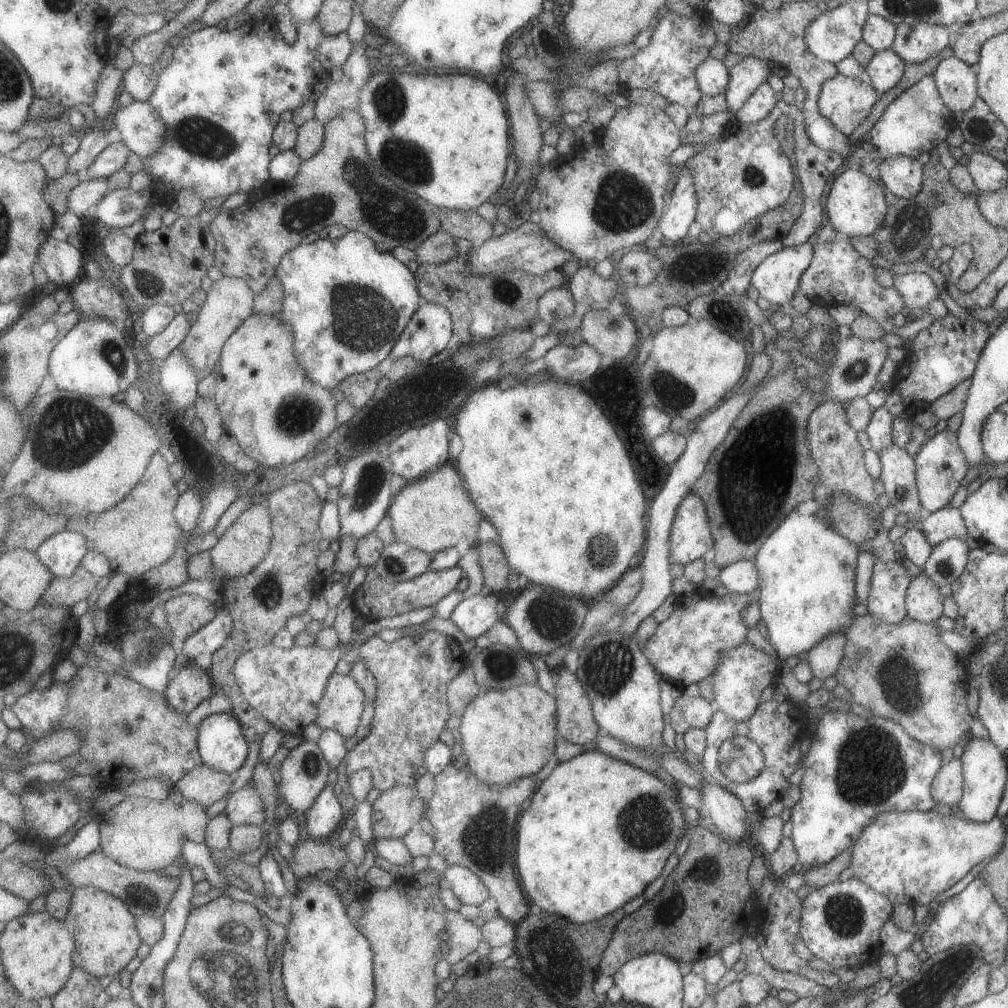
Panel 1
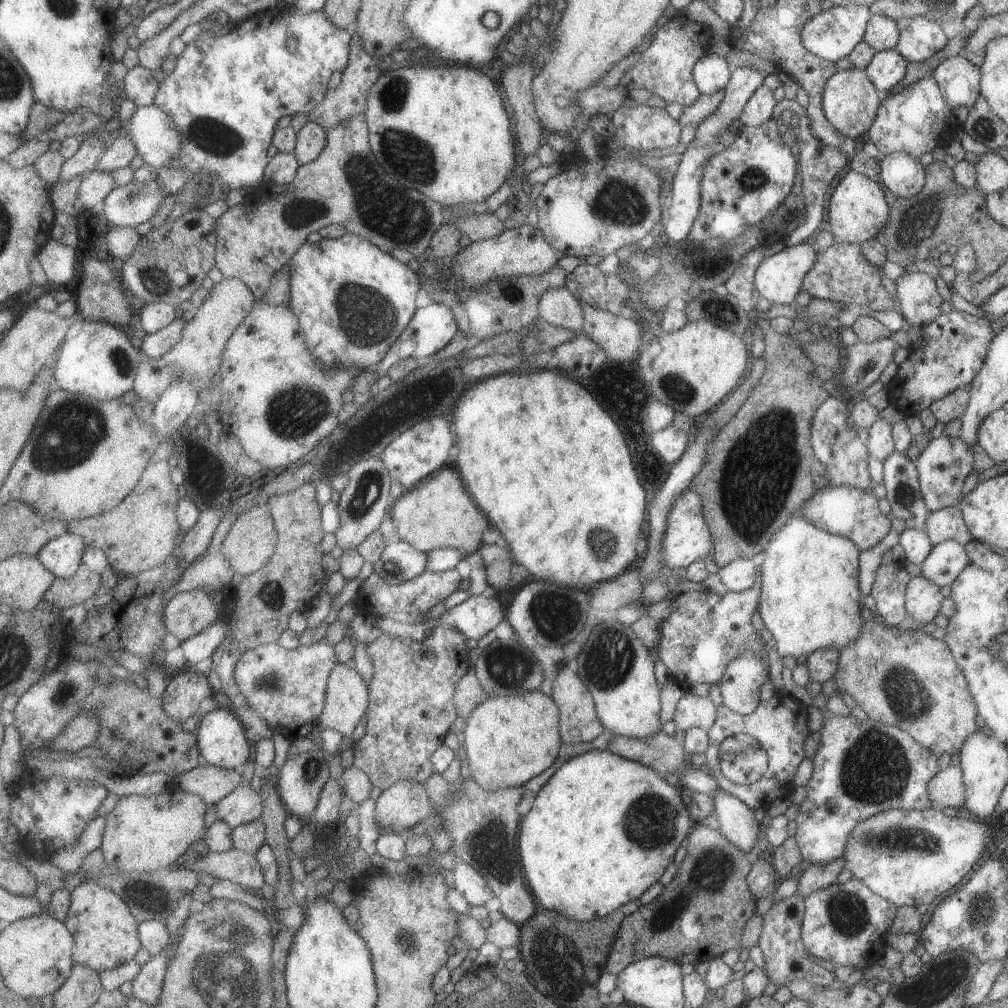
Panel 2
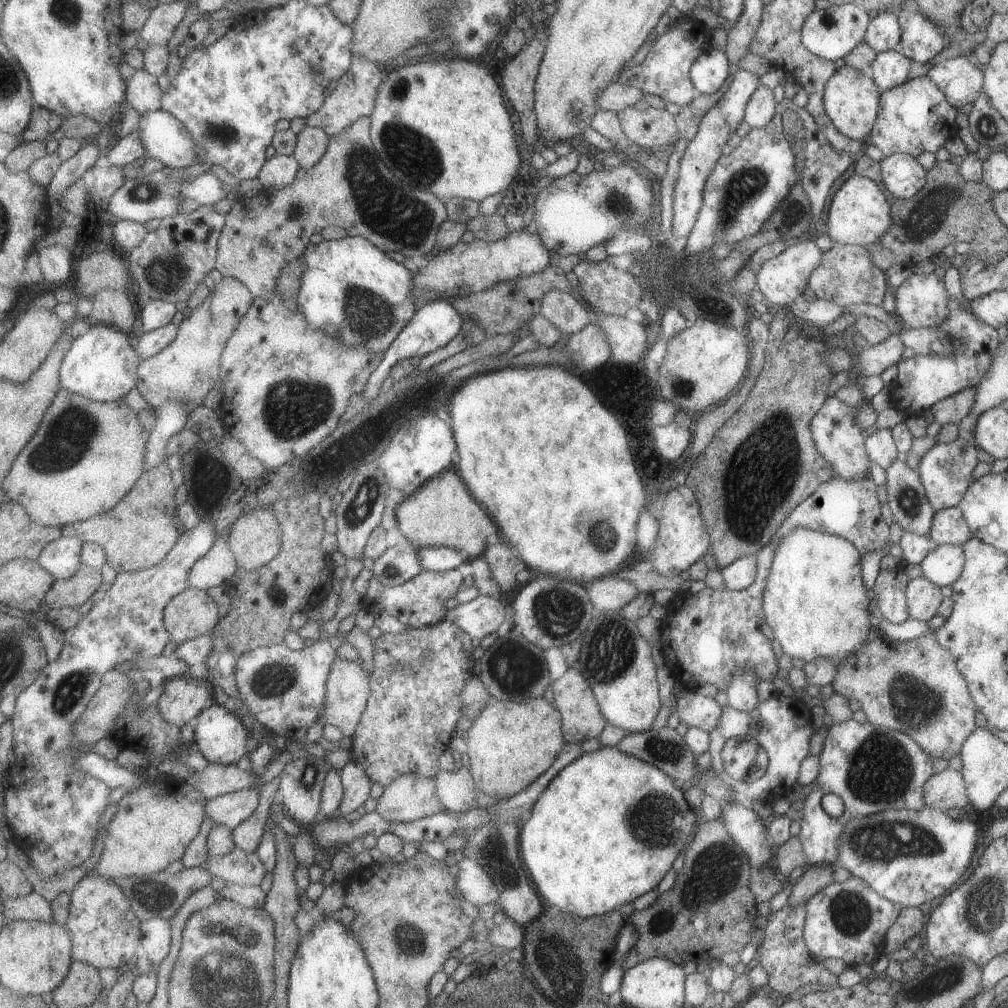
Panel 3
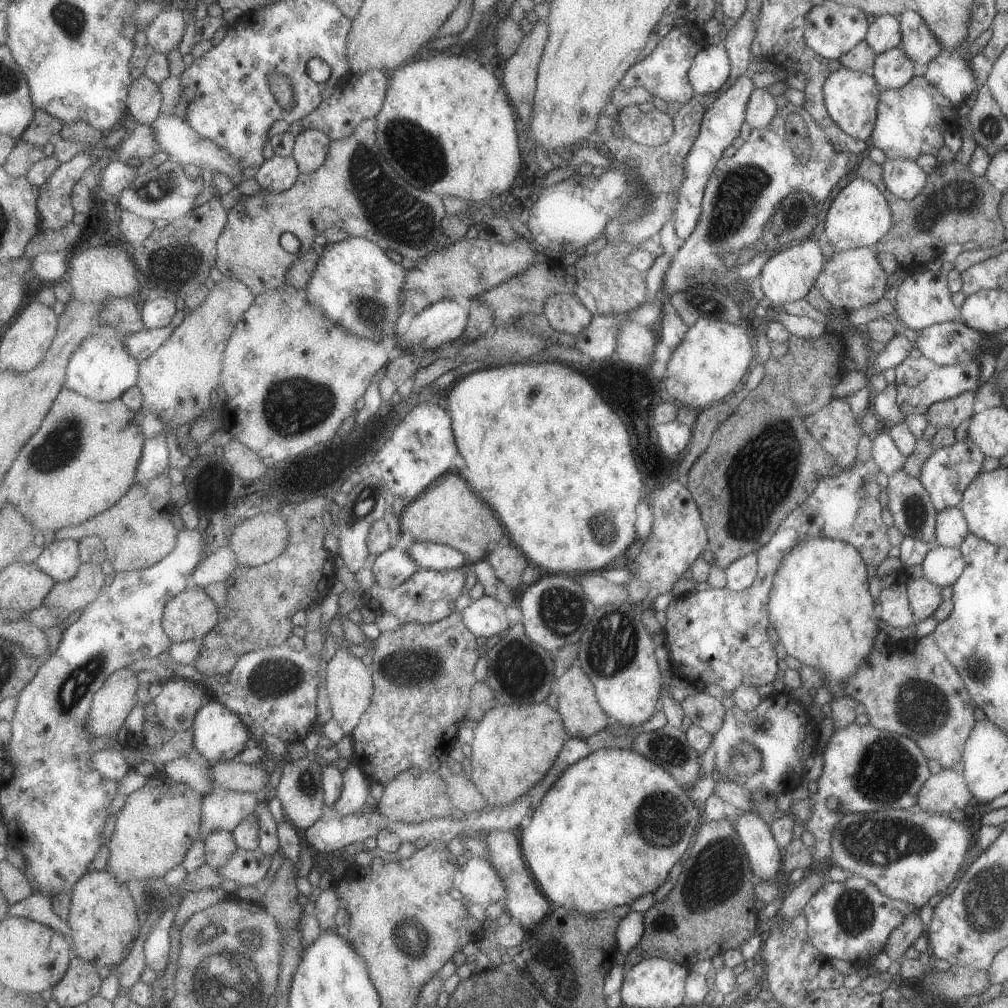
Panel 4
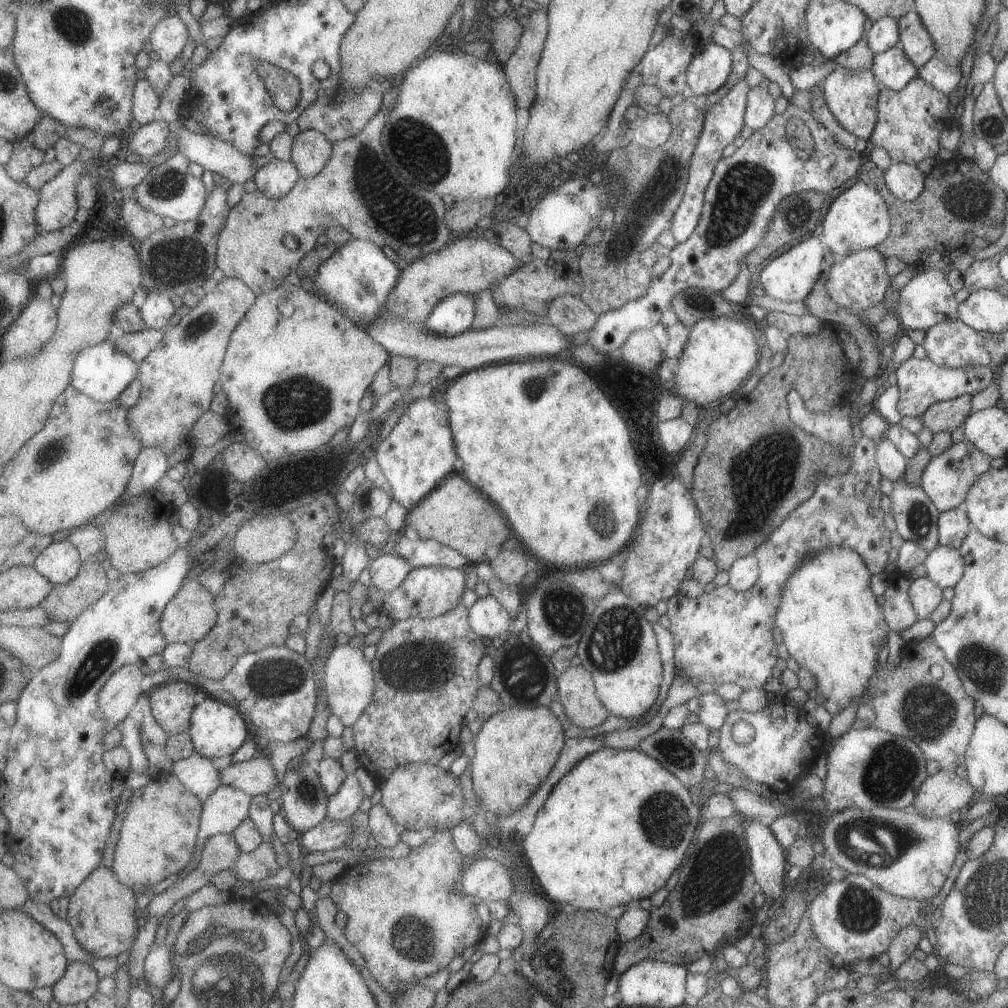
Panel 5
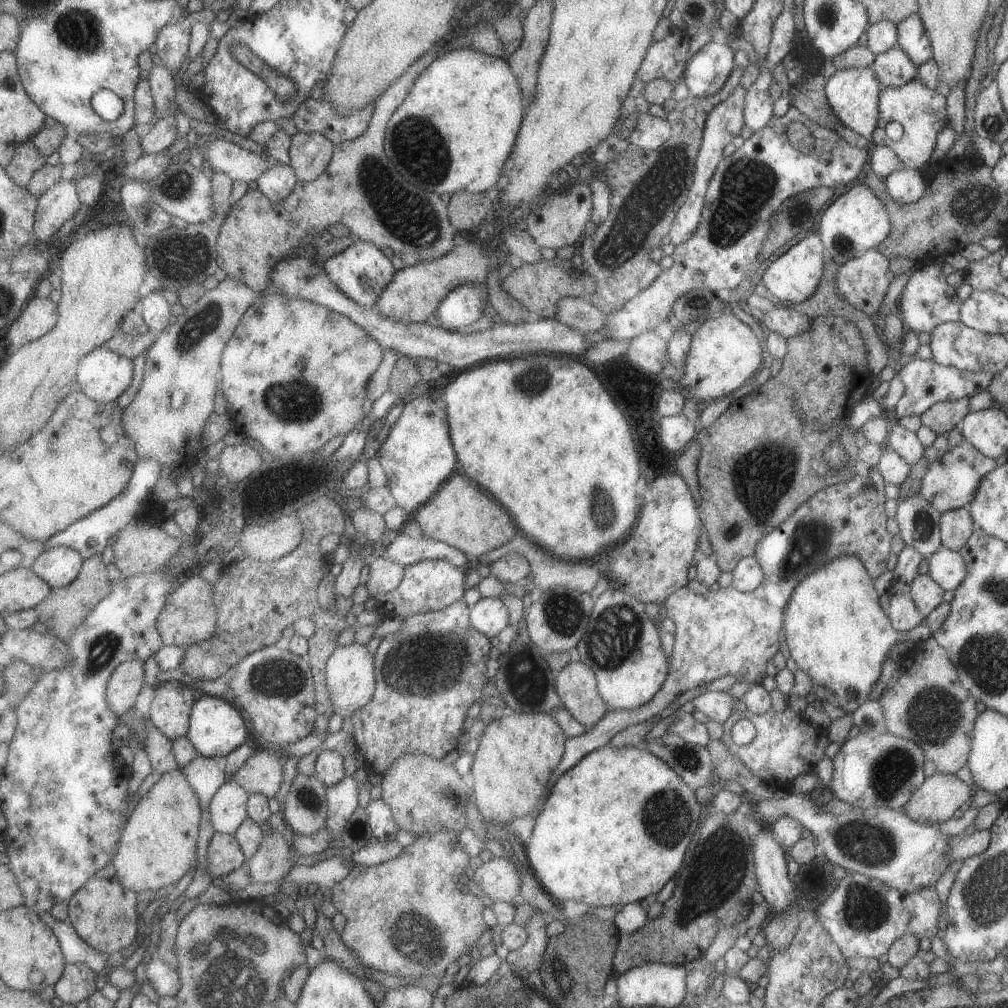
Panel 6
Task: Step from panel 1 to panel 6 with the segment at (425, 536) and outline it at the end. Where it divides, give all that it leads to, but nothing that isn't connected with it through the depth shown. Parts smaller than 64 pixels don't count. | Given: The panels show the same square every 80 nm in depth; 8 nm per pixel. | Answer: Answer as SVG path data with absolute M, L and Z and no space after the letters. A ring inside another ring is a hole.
M452 474L429 502L411 514L411 522L419 526L423 536L458 548L470 561L500 547L519 532L511 516L485 490L461 474Z

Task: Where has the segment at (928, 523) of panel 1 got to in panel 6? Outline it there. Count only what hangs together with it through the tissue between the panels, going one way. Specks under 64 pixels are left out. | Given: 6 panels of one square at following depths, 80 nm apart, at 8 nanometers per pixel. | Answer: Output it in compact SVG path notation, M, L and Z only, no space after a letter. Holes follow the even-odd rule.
M965 507L951 509L940 513L939 517L940 541L944 547L958 551L972 533L972 521L969 511Z

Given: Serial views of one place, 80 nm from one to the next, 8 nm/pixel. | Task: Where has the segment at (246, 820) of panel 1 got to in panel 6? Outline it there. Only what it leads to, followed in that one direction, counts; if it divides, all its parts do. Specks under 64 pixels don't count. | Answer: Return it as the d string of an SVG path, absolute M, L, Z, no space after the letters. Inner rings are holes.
M227 781L213 796L210 804L213 830L235 835L239 827L250 818L248 802L250 792L235 781Z

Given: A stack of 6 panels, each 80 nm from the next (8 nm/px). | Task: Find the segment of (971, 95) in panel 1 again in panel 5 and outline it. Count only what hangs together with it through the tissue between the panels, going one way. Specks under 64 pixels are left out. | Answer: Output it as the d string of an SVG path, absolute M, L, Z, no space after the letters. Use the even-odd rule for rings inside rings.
M935 54L920 66L917 72L917 76L921 77L925 84L947 96L957 88L960 78L959 66L948 67L943 59Z

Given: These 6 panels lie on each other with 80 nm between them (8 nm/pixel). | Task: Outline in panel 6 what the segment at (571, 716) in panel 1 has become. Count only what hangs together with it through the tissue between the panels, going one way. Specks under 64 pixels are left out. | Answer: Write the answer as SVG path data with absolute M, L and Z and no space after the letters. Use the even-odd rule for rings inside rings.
M581 659L567 663L554 681L562 707L587 729L609 710L597 692L593 671Z

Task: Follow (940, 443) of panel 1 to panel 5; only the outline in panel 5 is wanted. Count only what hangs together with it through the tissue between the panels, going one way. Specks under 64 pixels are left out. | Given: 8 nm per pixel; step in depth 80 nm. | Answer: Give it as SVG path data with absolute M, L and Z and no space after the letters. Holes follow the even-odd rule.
M963 440L958 443L953 443L948 449L941 452L941 454L930 458L929 464L925 466L922 472L919 485L939 512L960 508L966 497L967 489L977 480L977 477L981 473L984 473L990 468L989 461L990 458L984 455L978 448L975 448L969 441Z

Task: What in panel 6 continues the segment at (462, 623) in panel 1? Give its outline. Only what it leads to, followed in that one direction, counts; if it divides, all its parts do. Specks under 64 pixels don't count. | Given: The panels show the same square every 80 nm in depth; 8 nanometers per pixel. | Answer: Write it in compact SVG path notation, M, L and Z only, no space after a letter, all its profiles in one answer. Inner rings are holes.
M481 597L469 616L472 627L487 638L497 636L508 625L508 610L499 597Z

